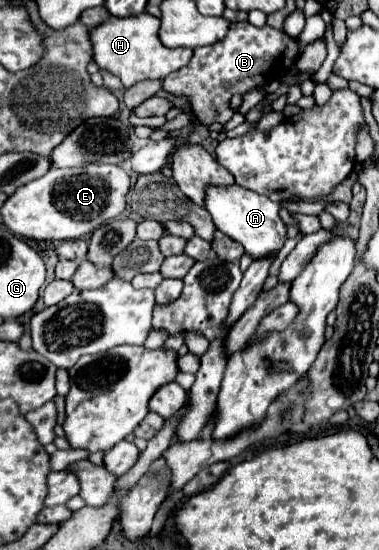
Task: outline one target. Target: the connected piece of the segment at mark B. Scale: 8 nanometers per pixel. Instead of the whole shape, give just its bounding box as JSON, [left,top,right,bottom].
[163,20,299,124]

